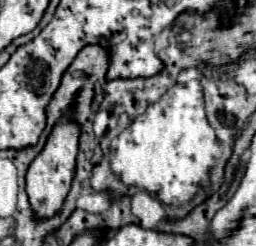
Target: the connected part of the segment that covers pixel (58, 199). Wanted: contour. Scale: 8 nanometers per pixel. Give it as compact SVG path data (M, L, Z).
M72 121L58 123L44 147L44 151L30 163L26 173L26 193L32 203L32 211L36 219L52 219L64 207L64 199L70 191L72 179L74 179L74 167L76 167L76 153L78 153L78 135L80 129Z

